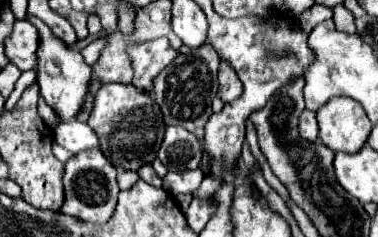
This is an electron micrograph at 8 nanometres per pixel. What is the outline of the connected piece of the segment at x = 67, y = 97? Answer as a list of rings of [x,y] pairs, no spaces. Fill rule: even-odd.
[[[28,18],[38,34],[40,34],[40,44],[38,44],[38,64],[36,64],[36,82],[40,86],[40,92],[42,92],[42,98],[46,100],[48,106],[52,106],[60,120],[66,122],[66,120],[72,120],[78,112],[80,112],[80,106],[86,98],[86,90],[88,90],[88,82],[92,78],[92,66],[88,66],[82,58],[82,54],[76,50],[76,48],[70,48],[68,44],[64,44],[60,38],[56,38],[50,28],[38,20],[38,18]]]

